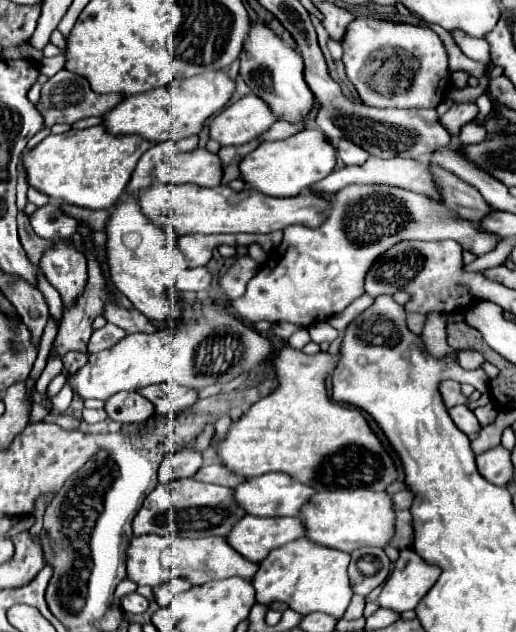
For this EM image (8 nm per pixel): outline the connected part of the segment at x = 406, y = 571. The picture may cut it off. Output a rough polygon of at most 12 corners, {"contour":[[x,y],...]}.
{"contour":[[400,551],[376,603],[410,611],[436,583],[438,567]]}

